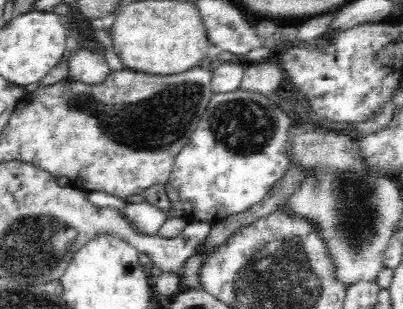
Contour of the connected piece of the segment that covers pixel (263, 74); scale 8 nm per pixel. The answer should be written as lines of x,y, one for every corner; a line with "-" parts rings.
273,56
263,62
249,64
244,70
243,79
238,89
249,90
253,93
268,94
277,90
285,83
283,68

